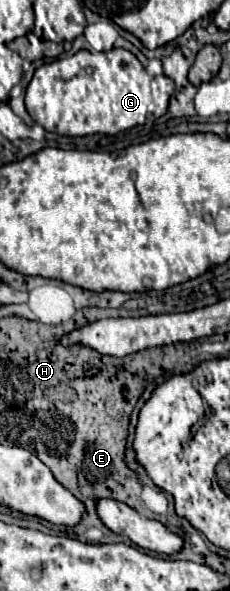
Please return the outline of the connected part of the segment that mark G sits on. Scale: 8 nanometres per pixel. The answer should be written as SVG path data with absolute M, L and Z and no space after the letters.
M126 49L104 53L78 51L72 57L54 59L36 69L26 89L26 109L34 123L50 133L84 137L94 133L116 135L134 125L166 113L174 93L174 81L166 75L150 75L144 65Z

